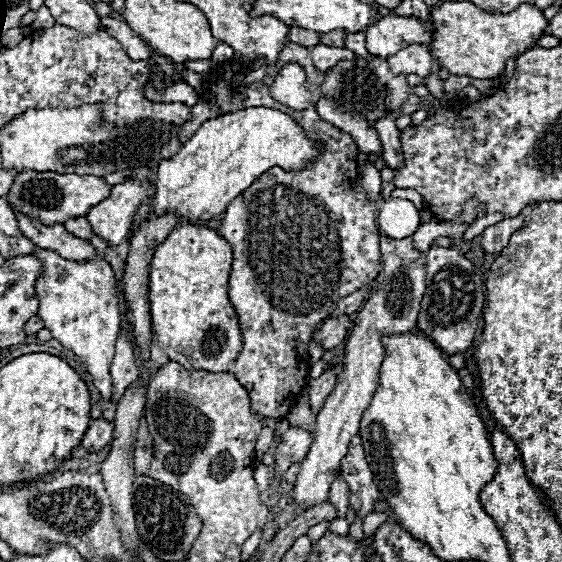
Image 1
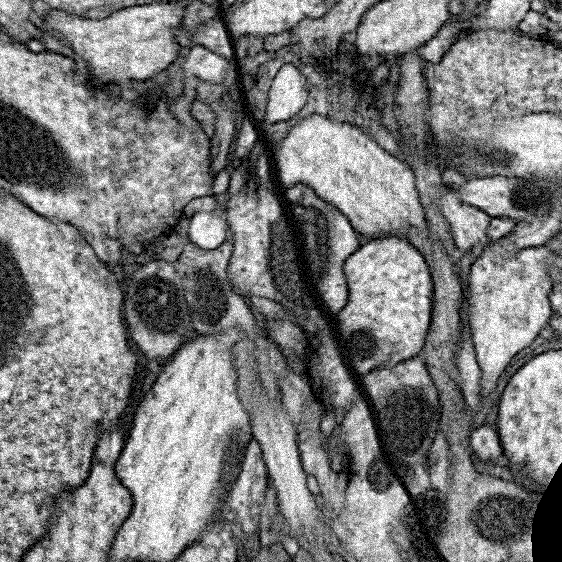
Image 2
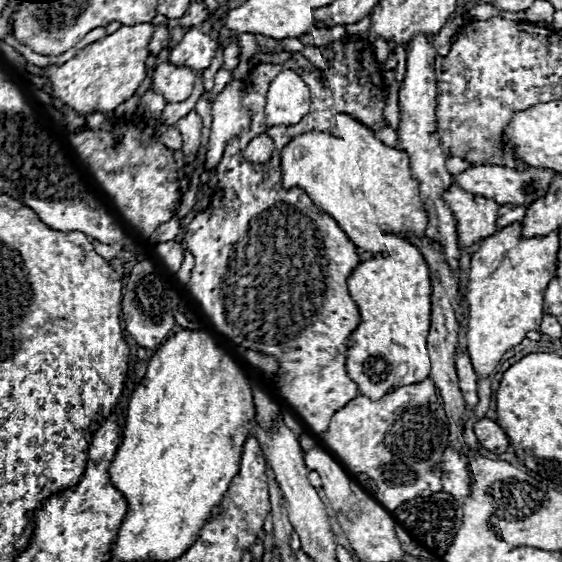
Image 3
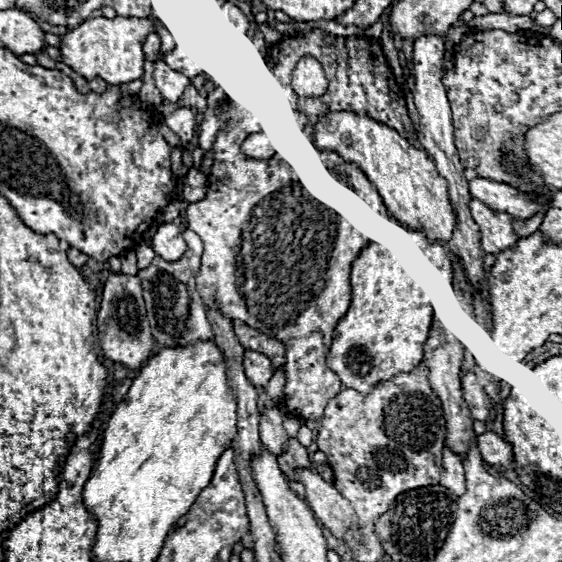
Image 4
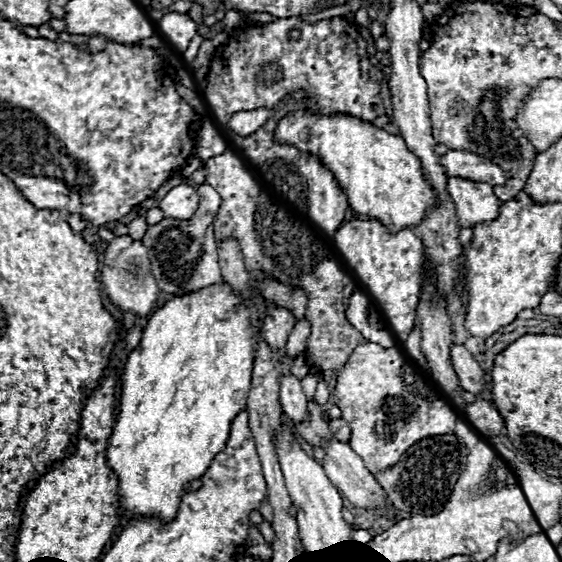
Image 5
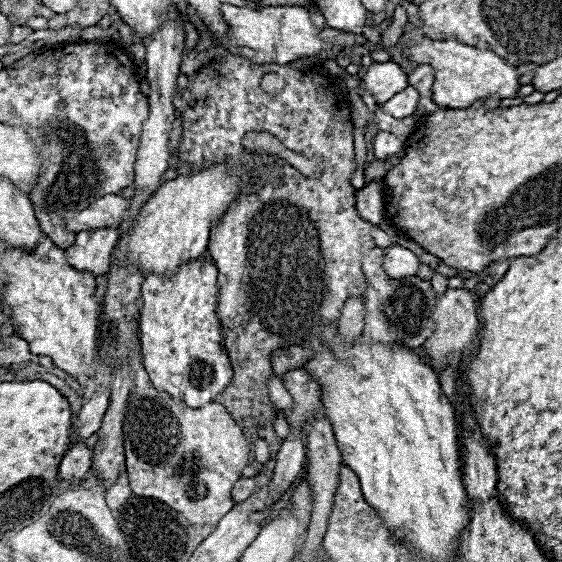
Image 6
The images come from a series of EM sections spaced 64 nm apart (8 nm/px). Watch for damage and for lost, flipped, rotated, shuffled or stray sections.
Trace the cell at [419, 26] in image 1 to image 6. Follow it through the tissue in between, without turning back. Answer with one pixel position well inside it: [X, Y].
[382, 81]

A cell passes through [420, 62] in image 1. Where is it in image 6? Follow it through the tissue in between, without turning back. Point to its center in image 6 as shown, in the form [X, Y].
[403, 104]

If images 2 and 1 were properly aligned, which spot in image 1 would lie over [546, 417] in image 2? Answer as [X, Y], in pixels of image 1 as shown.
[42, 415]

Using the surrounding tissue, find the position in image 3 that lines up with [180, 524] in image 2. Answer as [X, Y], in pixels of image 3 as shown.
[182, 524]

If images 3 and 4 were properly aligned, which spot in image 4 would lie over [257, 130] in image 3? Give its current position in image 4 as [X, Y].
[255, 128]

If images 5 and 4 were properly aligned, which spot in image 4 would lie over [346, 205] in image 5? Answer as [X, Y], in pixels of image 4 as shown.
[389, 214]

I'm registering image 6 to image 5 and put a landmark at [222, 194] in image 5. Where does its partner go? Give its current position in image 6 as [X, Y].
[359, 258]

